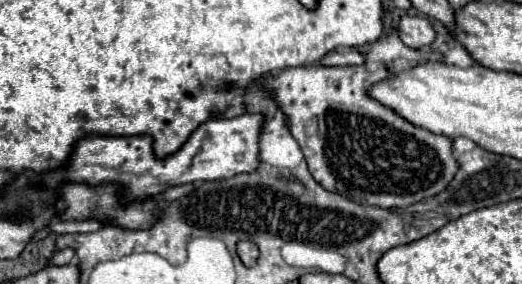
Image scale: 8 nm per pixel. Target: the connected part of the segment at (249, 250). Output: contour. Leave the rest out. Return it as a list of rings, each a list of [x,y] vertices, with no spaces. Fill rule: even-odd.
[[[237,241],[237,255],[245,267],[253,267],[259,259],[259,247],[253,241]]]

